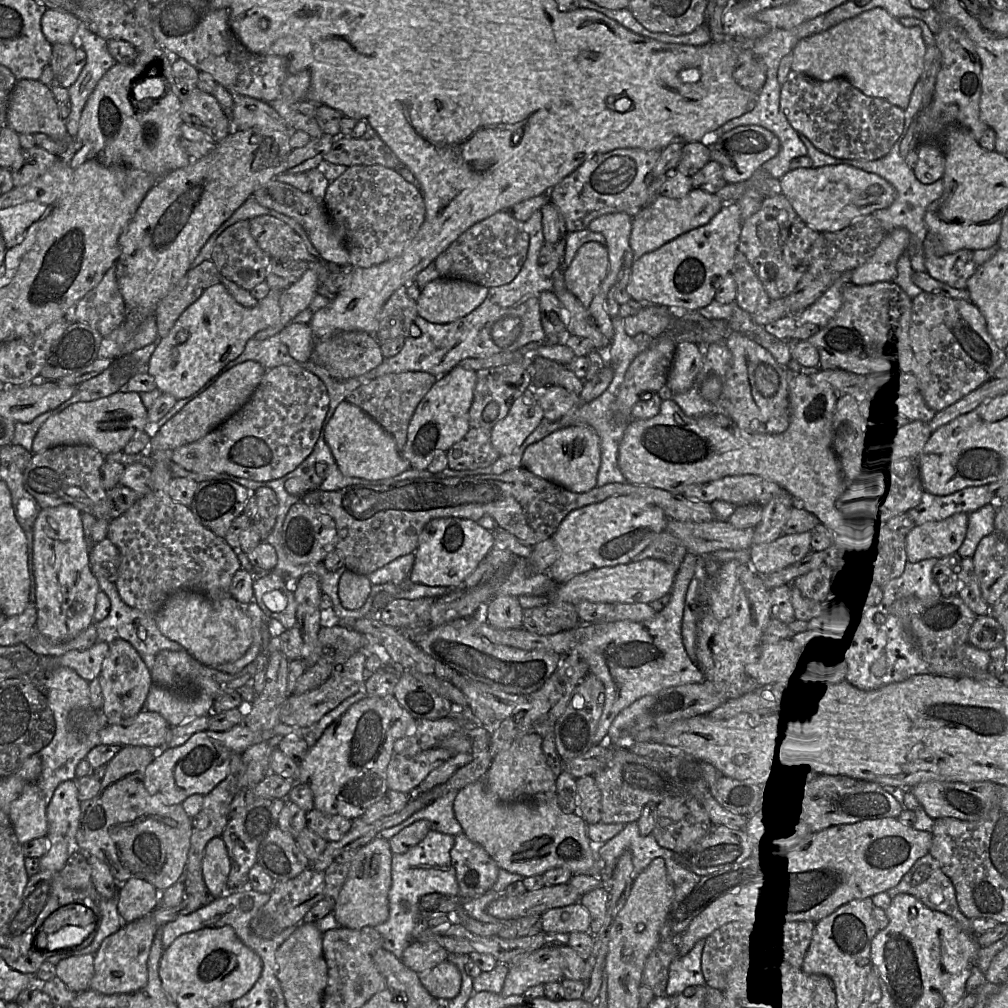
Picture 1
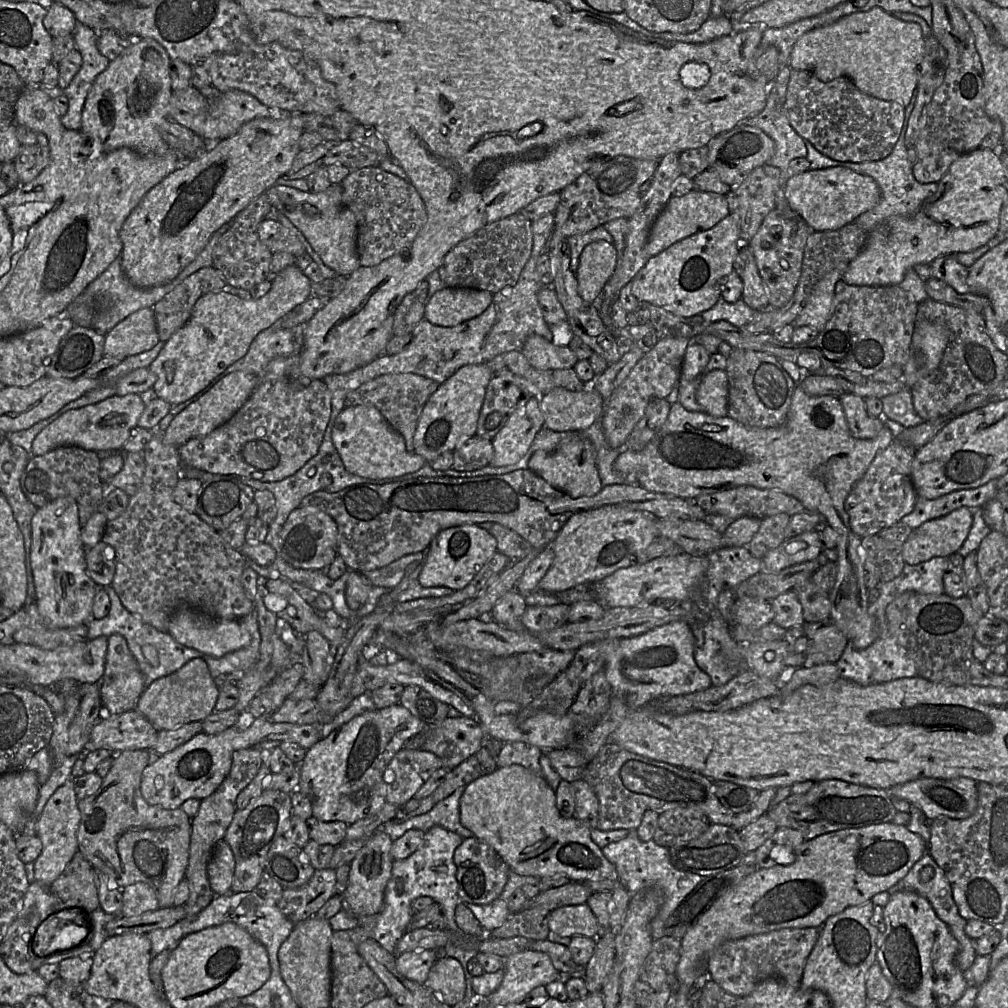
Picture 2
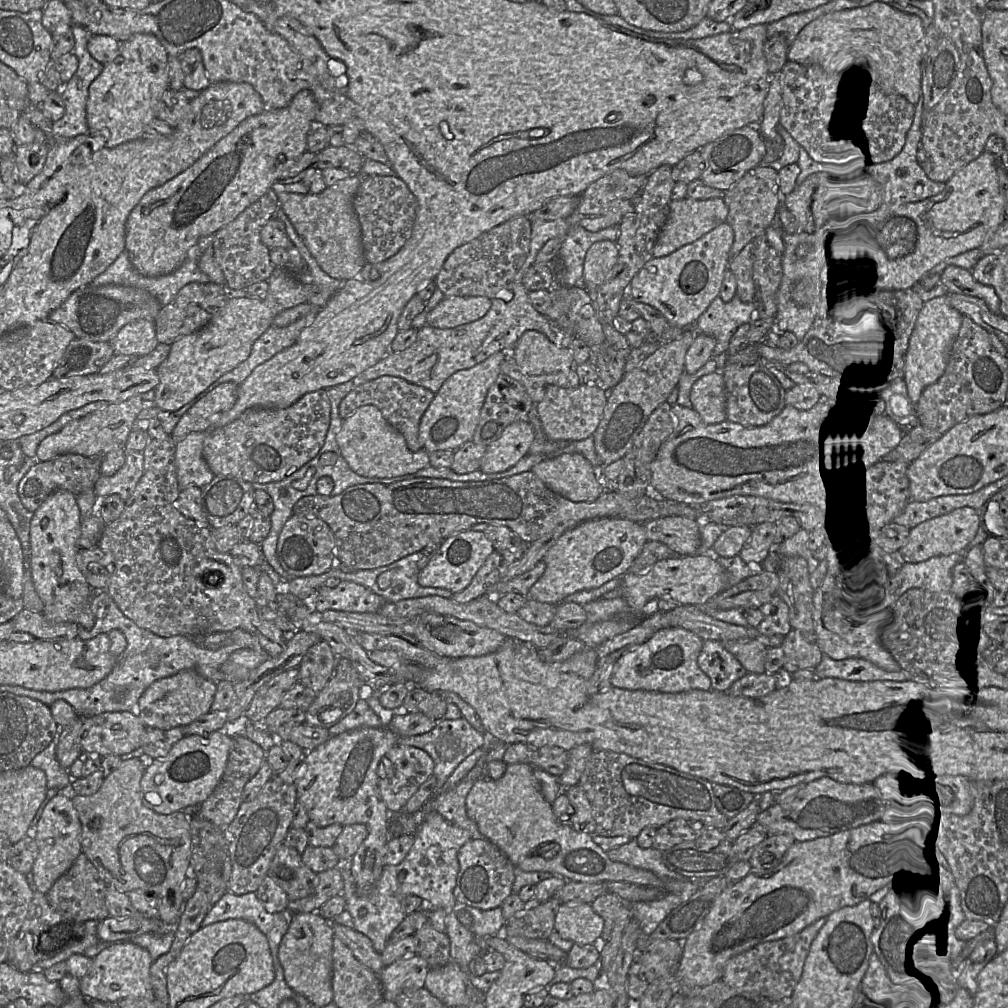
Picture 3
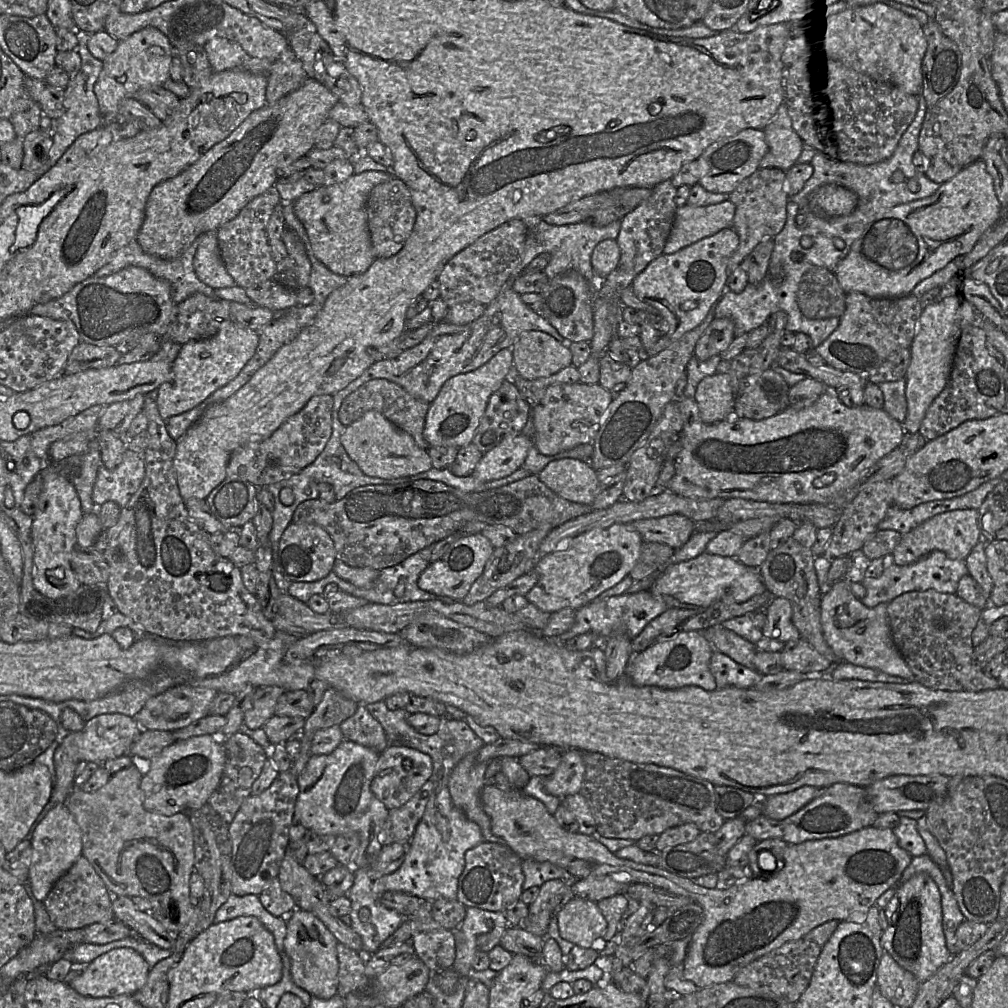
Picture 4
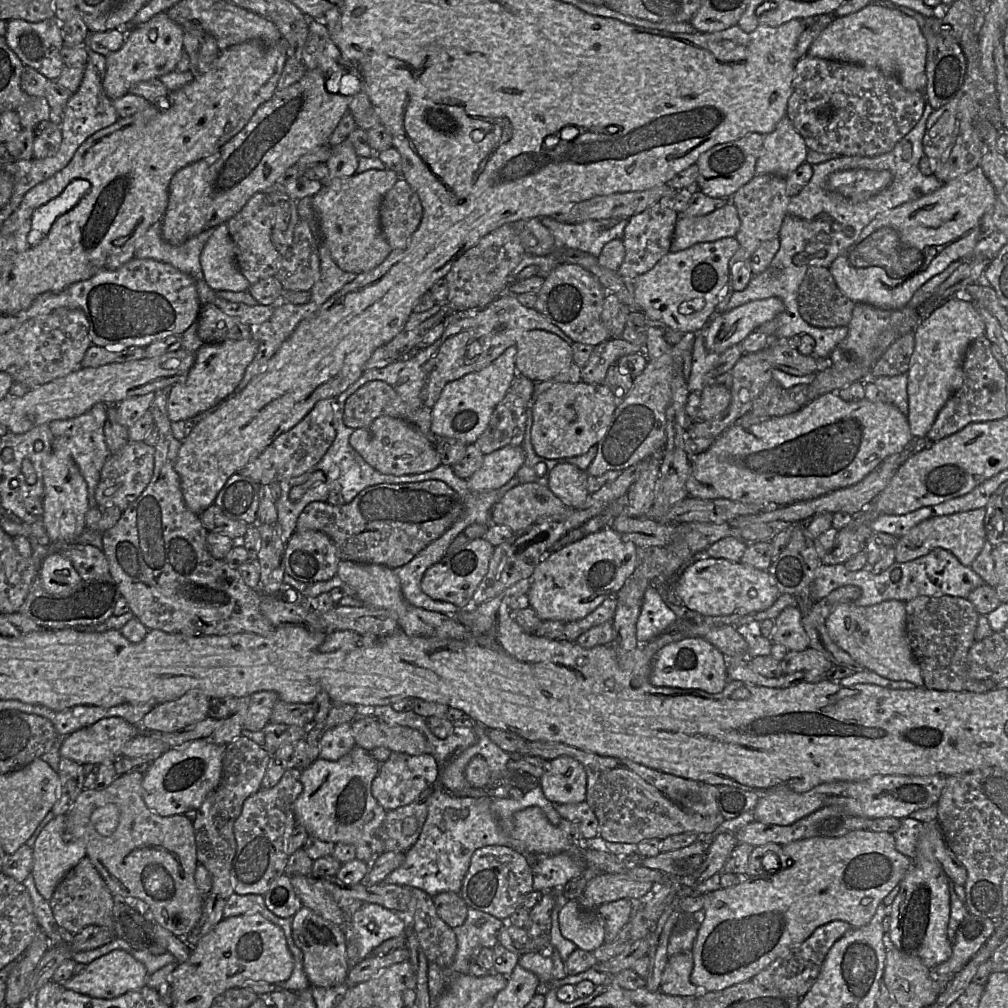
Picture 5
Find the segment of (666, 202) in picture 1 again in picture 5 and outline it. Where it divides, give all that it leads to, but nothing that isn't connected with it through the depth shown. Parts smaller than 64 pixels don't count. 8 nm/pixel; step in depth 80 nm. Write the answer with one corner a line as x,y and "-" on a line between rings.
731,202
702,216
679,217
678,215
669,251
678,252
696,243
734,237
739,228
738,212

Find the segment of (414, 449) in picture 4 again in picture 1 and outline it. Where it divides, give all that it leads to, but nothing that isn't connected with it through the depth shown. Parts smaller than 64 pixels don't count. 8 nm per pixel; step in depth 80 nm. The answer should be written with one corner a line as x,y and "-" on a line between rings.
347,400
342,401
335,409
331,419
324,428
324,437
339,470
344,476
365,480
381,480
392,478
411,469
410,463
402,456
401,451
397,448
394,437
361,408
347,402

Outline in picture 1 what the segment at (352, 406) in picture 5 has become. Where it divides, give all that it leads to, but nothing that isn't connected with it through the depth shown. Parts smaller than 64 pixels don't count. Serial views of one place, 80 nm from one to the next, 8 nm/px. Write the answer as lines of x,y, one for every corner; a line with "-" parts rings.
423,371
385,374
360,385
345,400
361,408
390,433
401,451
406,443
408,426
415,409
436,380
436,376

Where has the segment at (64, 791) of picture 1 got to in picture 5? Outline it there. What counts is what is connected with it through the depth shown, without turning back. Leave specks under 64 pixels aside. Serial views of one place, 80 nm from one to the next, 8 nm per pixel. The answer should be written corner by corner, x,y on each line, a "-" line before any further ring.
57,815
51,819
37,836
33,846
33,865
31,875
39,894
49,902
64,876
86,857
85,844
81,840
66,842
63,834
66,829
67,815

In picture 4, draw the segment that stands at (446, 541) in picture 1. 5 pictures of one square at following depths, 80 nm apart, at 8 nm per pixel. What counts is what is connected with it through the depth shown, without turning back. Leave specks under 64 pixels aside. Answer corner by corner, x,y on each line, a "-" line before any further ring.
482,533
461,536
449,546
441,558
430,564
422,572
418,579
419,588
431,594
449,597
461,602
473,583
483,573
494,549
490,541

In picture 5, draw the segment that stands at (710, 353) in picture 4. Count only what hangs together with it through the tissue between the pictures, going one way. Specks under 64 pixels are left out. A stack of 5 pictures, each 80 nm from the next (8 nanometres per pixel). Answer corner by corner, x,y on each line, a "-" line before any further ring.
770,297
718,313
705,328
705,348
720,355
731,346
741,344
750,333
783,311
783,301

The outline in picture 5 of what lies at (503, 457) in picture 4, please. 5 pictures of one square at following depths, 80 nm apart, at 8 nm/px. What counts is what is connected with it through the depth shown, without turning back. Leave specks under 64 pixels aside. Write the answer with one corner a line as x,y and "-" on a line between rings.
505,446
484,455
481,467
467,480
470,491
482,493
507,484
525,462
522,446

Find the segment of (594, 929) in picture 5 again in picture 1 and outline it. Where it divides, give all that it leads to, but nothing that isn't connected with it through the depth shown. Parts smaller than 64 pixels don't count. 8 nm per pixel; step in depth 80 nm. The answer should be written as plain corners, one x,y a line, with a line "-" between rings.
580,902
550,909
540,917
545,934
590,931
590,913

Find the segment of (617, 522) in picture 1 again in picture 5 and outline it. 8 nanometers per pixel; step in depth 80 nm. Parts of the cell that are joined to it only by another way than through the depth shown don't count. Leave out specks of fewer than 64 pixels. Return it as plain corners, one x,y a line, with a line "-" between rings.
605,528
559,550
549,552
529,578
531,585
527,596
530,607
542,621
555,620
567,624
585,618
605,600
616,598
617,593
635,570
636,550
637,546
634,543
623,540
613,529

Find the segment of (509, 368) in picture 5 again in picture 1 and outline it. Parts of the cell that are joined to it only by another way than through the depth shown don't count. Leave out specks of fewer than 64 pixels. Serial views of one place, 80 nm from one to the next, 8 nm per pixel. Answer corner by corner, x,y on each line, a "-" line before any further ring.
456,366
446,375
437,377
436,382
415,409
408,426
406,443
401,450
411,469
426,470
436,456
446,453
467,434
471,428
469,409
476,381
476,371
461,366

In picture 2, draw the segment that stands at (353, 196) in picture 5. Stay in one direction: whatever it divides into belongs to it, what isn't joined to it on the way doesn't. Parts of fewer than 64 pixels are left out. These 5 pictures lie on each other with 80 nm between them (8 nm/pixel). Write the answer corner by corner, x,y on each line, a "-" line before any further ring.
332,184
320,193
273,185
265,193
272,207
283,213
303,234
326,266
345,277
350,276
360,266
357,221
353,212
342,204
341,184

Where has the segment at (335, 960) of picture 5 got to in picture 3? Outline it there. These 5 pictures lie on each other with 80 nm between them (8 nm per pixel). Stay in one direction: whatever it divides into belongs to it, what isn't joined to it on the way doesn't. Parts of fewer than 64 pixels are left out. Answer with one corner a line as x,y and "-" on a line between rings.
317,912
292,914
288,931
279,946
278,958
287,985
306,997
315,1007
326,1006
333,1000
333,937
329,921

